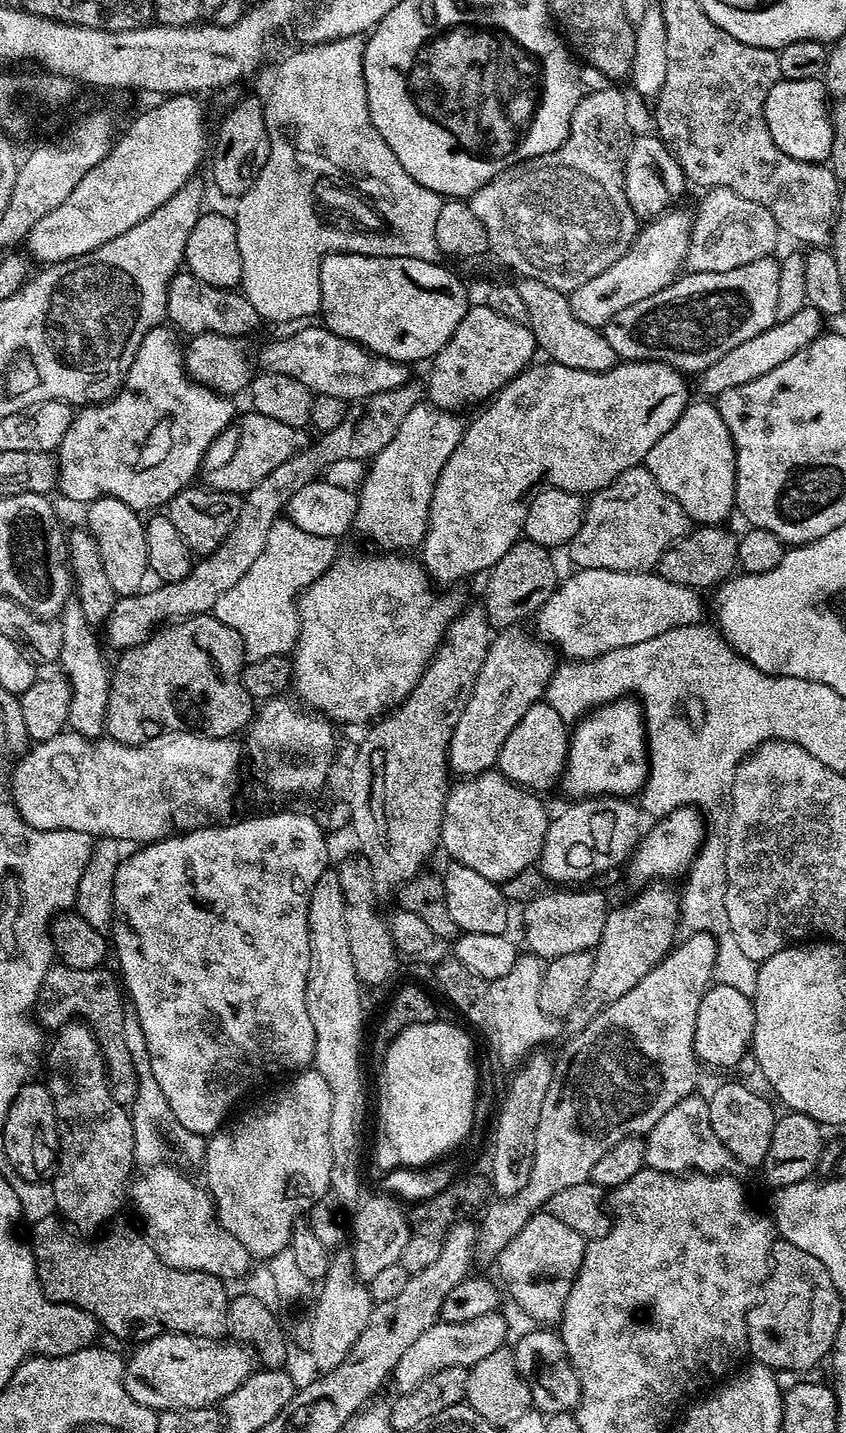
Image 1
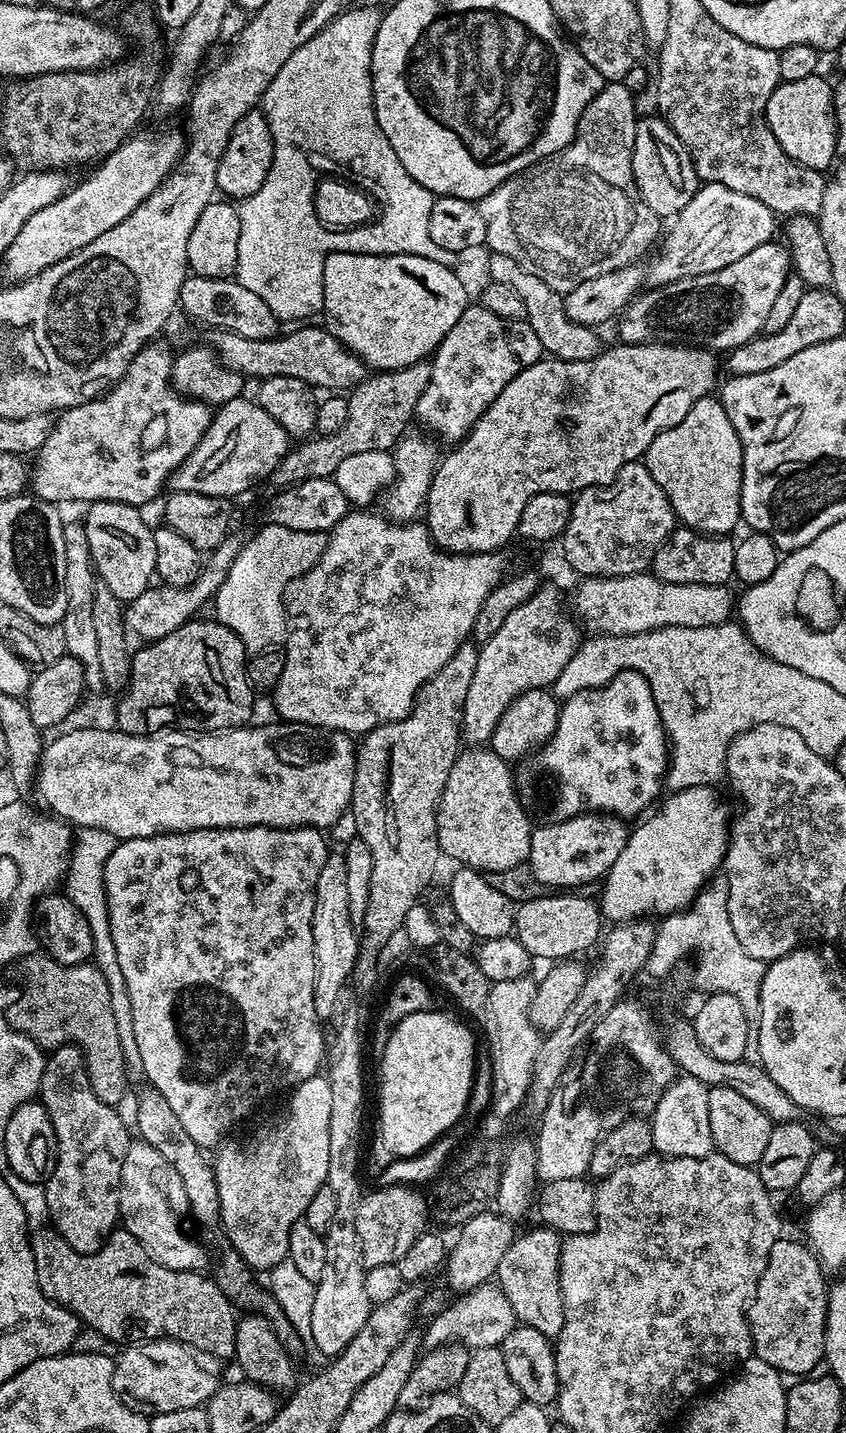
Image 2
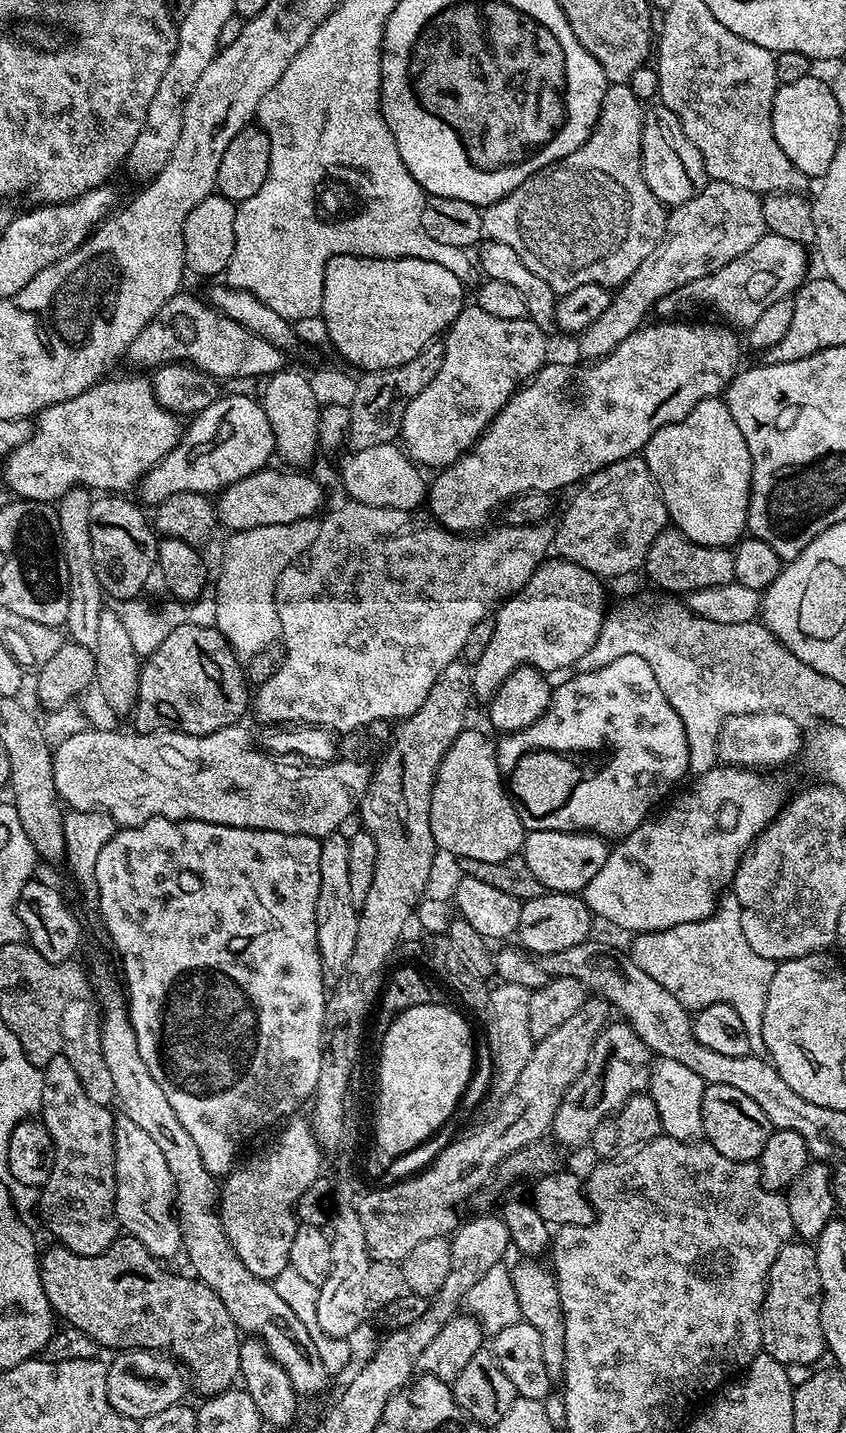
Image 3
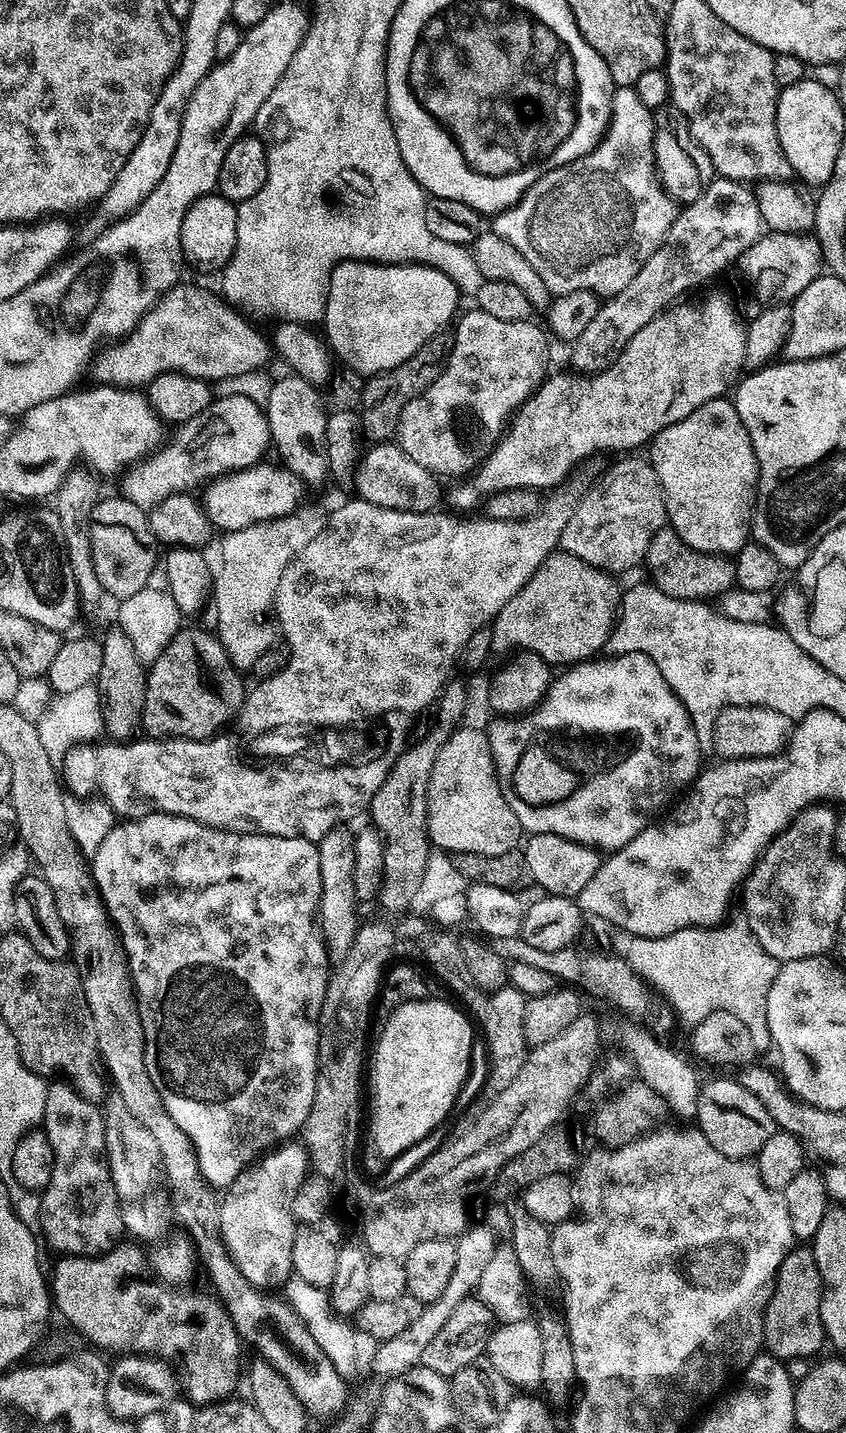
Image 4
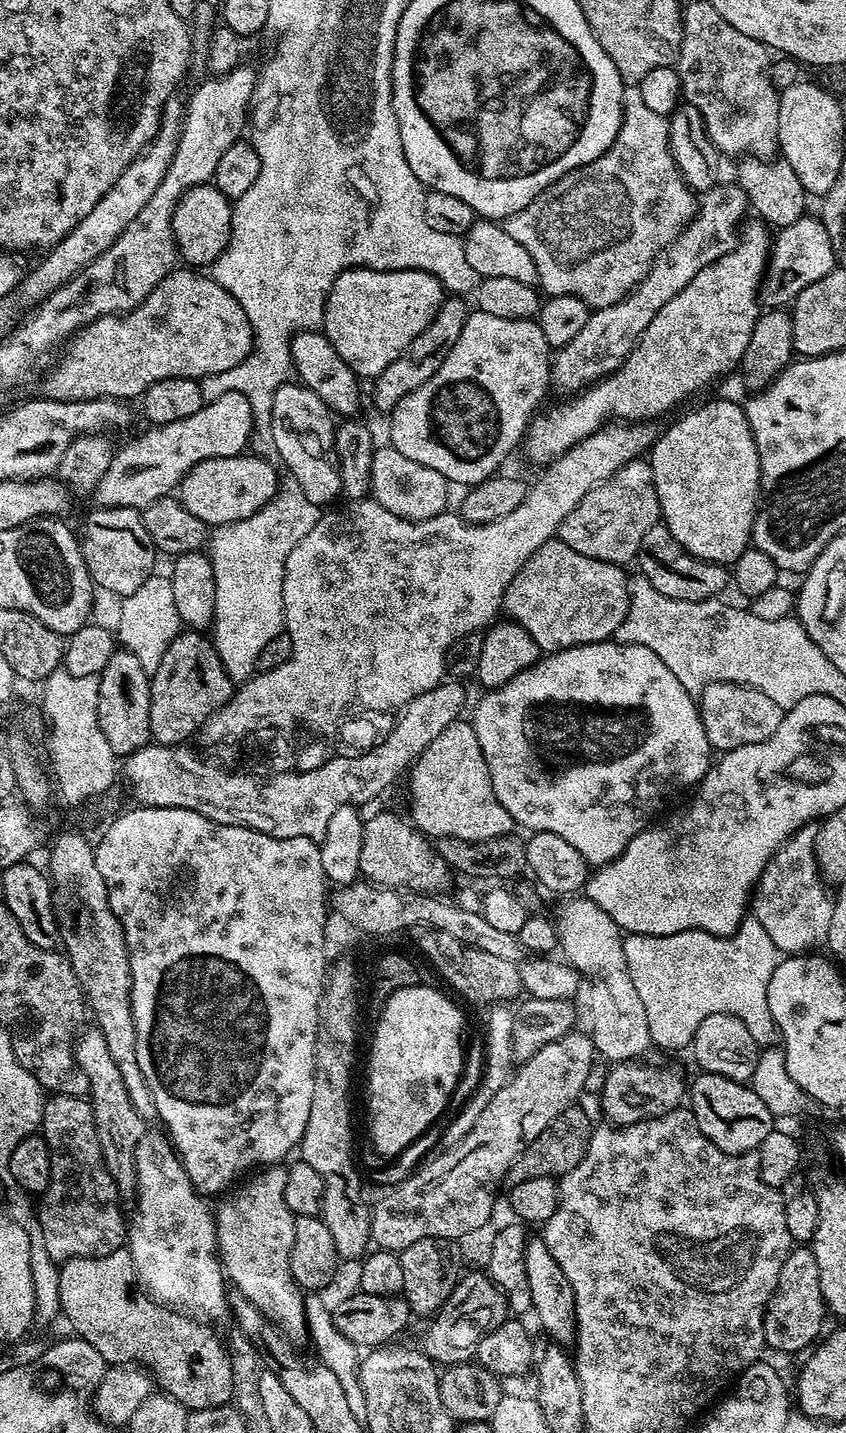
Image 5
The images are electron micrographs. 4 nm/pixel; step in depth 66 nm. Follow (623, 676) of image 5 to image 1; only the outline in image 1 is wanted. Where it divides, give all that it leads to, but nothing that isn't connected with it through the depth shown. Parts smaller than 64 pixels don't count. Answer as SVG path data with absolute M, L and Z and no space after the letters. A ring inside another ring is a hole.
M621 698L612 700L609 704L602 704L599 708L594 708L589 711L588 715L575 721L574 727L570 732L570 743L568 746L568 763L564 766L562 773L562 784L565 784L570 791L573 792L573 797L576 798L591 798L593 796L618 796L621 798L632 798L639 793L645 782L648 781L648 741L644 731L644 714L635 699Z

